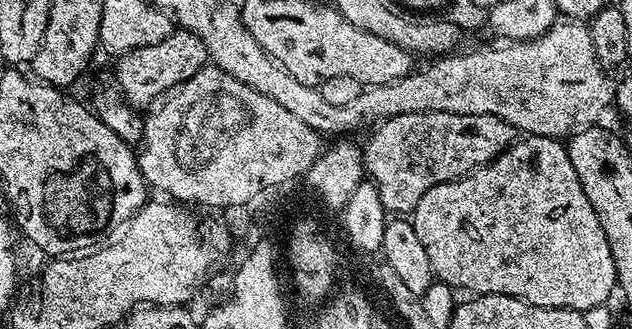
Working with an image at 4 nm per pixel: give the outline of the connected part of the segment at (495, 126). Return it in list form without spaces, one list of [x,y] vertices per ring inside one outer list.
[[[402,114],[391,116],[376,130],[362,148],[364,171],[375,184],[382,206],[392,214],[411,214],[426,190],[489,164],[514,143],[514,129],[490,114]]]

